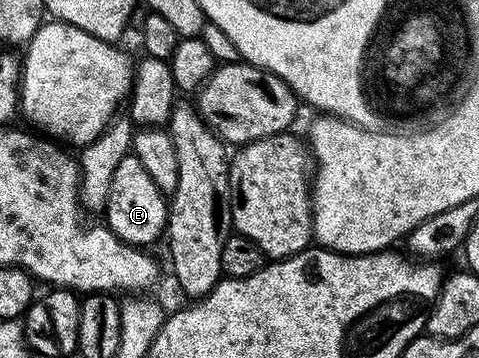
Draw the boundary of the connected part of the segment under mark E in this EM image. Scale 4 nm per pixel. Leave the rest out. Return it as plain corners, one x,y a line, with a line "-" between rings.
129,155
118,163
114,170
114,179
110,182
110,195
108,204
104,206
102,213
106,218
106,224
113,235
127,245
148,247
151,241
156,241
165,236
168,227
168,207
166,194
150,179
146,167
134,155

